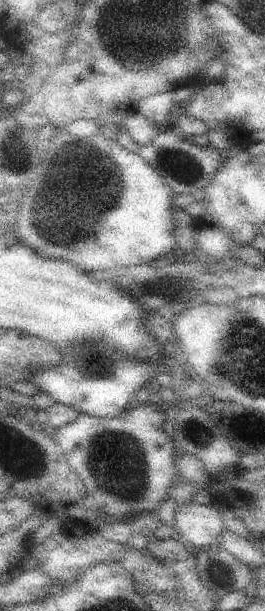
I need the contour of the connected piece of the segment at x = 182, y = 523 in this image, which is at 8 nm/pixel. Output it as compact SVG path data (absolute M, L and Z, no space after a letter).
M190 502L175 512L175 529L180 538L192 550L218 546L218 538L225 531L222 514L215 506Z

